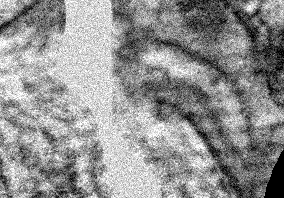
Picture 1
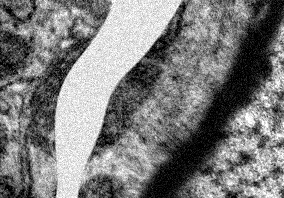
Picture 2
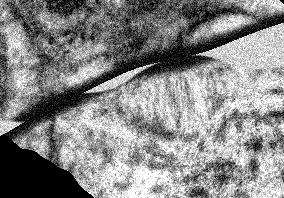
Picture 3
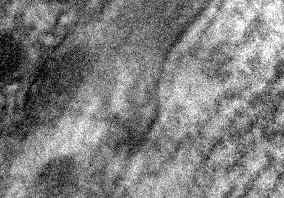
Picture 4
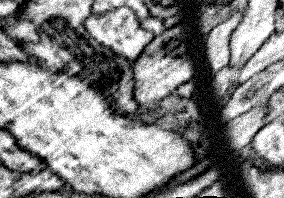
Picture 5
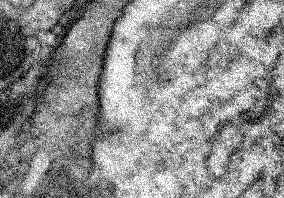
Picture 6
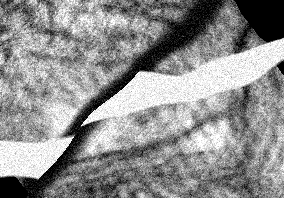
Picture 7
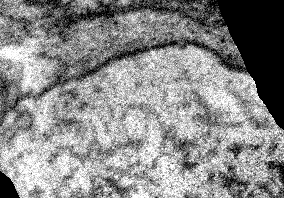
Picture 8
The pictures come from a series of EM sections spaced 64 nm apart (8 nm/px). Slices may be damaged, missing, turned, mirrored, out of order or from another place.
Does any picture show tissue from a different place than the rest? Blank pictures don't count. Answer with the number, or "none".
5

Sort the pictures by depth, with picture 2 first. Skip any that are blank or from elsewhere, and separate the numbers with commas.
2, 4, 1, 6, 8, 3, 7

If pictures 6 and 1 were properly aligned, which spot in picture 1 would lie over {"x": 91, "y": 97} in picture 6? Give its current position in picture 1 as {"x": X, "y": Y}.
{"x": 168, "y": 34}

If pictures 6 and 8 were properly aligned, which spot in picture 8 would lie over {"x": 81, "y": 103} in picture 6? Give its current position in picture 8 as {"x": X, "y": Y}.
{"x": 85, "y": 56}

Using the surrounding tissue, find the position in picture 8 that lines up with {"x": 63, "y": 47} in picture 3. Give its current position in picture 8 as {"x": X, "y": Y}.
{"x": 27, "y": 33}

